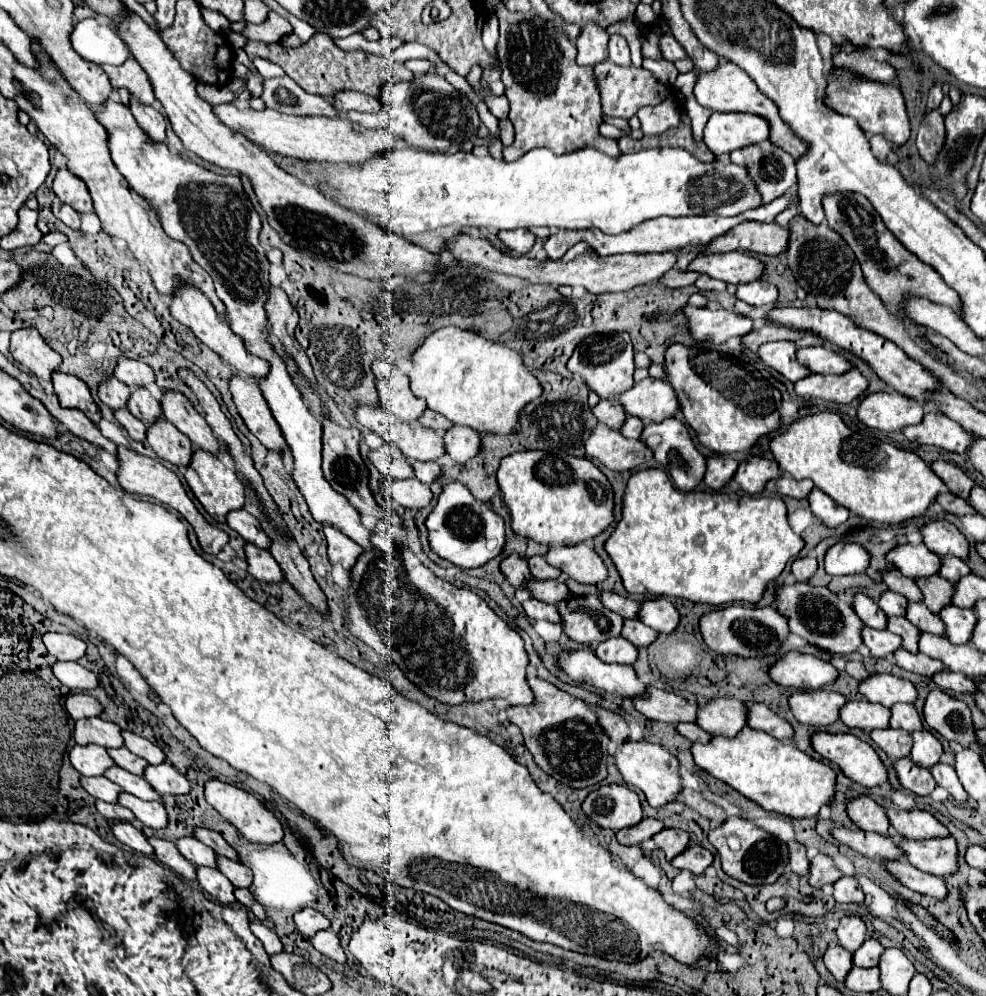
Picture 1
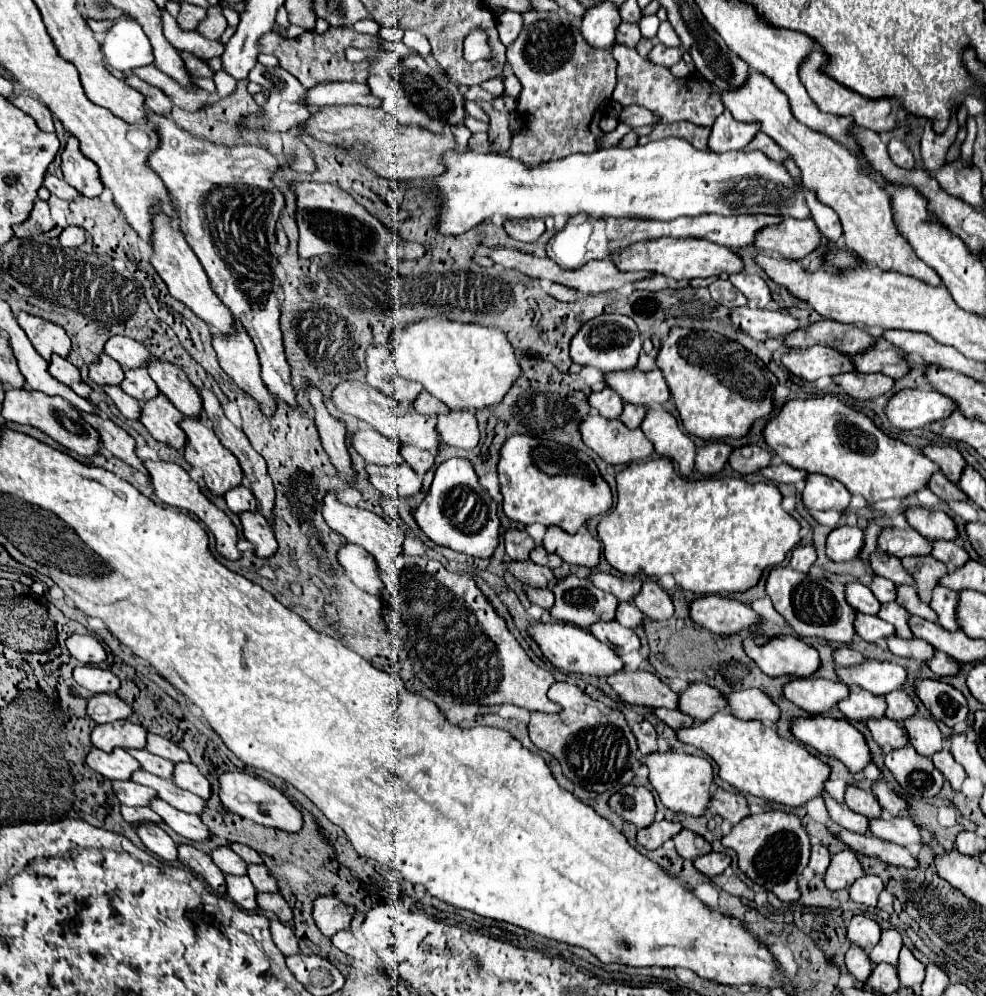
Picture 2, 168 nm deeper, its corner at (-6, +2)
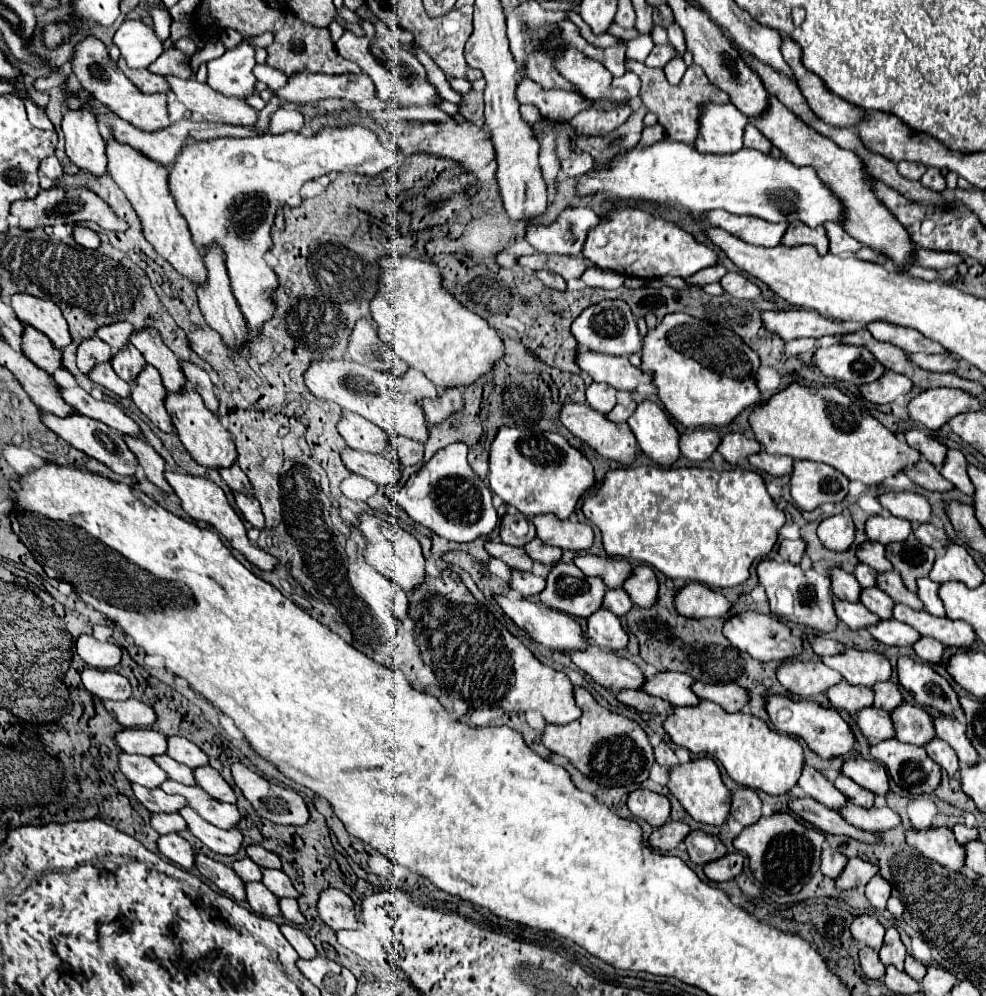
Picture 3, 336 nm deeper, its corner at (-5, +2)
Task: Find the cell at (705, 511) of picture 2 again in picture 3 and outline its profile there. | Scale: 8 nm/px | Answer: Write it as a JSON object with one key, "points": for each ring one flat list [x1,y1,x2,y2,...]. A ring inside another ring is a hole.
{"points":[[624,466,624,468,616,468,616,470,608,470,602,490,596,496,586,498,582,512,586,514,586,518,600,528,602,532,602,542,604,542,604,550,610,558,624,558,632,564,648,564,656,570,660,570,666,578,680,578,686,582,700,582,708,588,732,588,738,586,742,582,748,580,750,576,750,566,756,558,768,556,772,552,772,548,778,542,778,532,784,526,786,518,784,512,778,510,776,502,770,498,766,484,762,480,760,474,756,472,746,472,746,470,708,470,708,468,660,468,660,466]]}

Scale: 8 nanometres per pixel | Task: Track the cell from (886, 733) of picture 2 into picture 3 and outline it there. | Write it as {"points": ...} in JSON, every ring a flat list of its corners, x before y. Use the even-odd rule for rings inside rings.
{"points":[[868,706,868,708,862,708,858,712,858,718,856,718,862,734,868,738,870,744,878,744,882,740,890,740,890,738,896,738,894,734,894,724,888,716,888,712,876,708,876,706]]}

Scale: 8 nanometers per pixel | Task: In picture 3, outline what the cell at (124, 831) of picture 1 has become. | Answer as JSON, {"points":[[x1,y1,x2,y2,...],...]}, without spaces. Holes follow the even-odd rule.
{"points":[[164,834,158,838,158,850,162,856,166,856,170,862,190,870,194,866,194,852,192,846,180,838,178,834]]}

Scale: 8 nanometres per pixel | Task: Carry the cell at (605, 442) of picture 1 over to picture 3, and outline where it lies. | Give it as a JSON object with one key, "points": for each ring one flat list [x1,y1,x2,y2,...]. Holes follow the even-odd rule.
{"points":[[566,404,562,408,562,414,560,414,560,420,562,424,574,434,578,436,582,442,586,442,590,448,594,448,600,456,604,458,610,458,610,460,616,460,624,466,630,466,636,462,638,458,638,440,634,438,634,432,630,430,628,424,614,424,610,422,604,414,592,410,590,406,580,406,580,404]]}

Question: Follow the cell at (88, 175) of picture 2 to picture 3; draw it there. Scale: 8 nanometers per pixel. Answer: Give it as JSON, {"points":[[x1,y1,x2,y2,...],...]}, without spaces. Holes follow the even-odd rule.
{"points":[[66,110,62,118,62,132,66,136,66,156,82,172,96,178,106,174,106,144,98,132,96,120,88,110]]}

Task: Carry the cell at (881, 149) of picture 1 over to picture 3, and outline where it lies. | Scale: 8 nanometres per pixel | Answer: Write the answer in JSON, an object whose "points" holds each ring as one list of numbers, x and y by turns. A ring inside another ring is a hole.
{"points":[[898,162,898,172,900,172,904,178,920,180,922,174,926,172,926,166,922,166,922,164,918,164,918,162]]}

